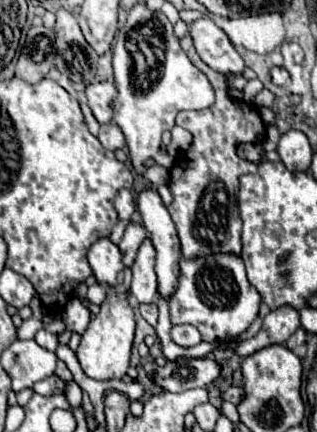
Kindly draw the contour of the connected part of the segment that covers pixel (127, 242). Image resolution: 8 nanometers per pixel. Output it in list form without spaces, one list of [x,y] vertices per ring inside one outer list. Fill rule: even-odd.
[[[129,223],[129,225],[127,225],[125,235],[123,235],[121,243],[119,243],[119,249],[121,249],[121,253],[123,253],[123,263],[125,263],[125,265],[129,265],[129,267],[133,265],[135,255],[137,255],[137,249],[139,249],[139,245],[141,245],[145,239],[147,239],[147,231],[145,231],[143,225],[139,225],[139,223]]]

